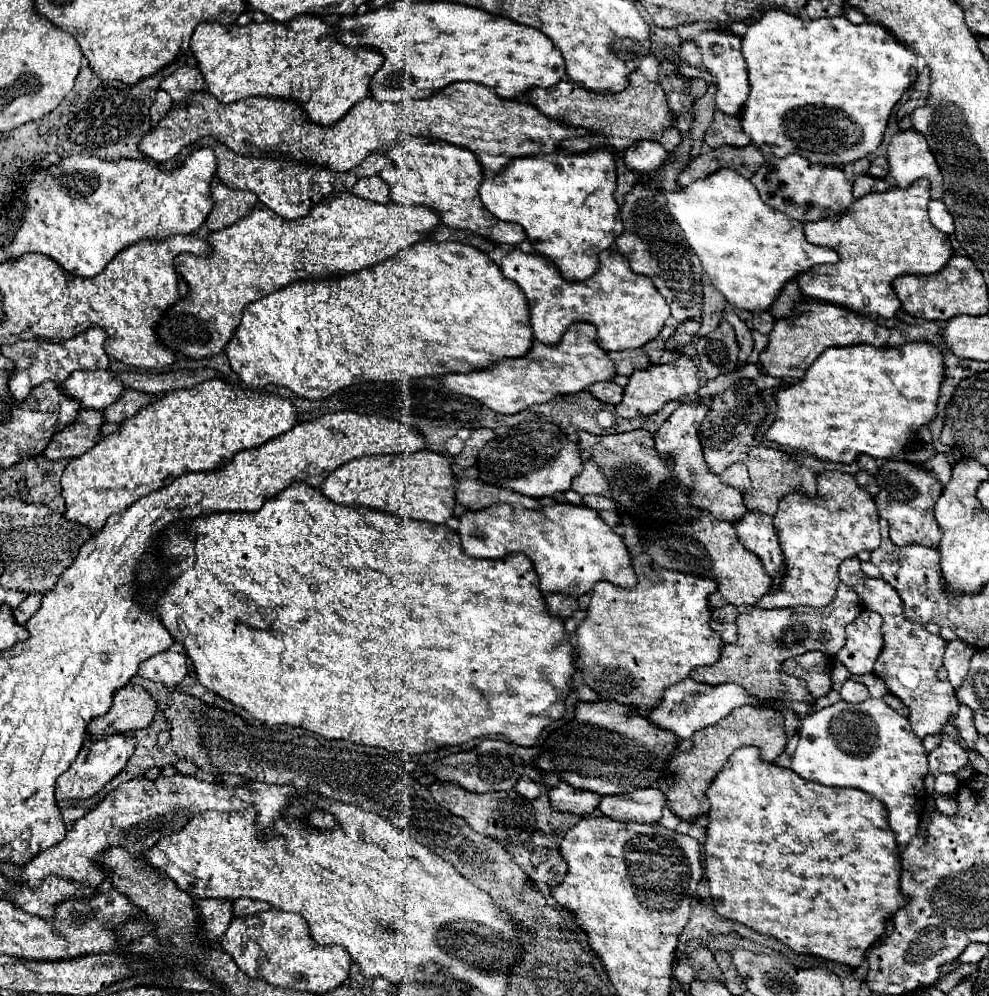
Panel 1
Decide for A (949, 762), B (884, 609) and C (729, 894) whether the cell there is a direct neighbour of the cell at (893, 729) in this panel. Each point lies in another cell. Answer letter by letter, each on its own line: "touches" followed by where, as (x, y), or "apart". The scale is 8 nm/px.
A: touches (927, 763)
B: touches (912, 729)
C: touches (853, 788)

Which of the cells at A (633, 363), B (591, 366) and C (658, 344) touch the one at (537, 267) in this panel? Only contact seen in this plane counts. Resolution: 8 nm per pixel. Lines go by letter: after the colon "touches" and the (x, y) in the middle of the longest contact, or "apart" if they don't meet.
A: touches (625, 349)
B: touches (566, 331)
C: touches (650, 340)

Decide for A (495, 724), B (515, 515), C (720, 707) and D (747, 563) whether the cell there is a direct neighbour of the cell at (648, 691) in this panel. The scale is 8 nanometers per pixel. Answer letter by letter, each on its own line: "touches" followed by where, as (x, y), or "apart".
A: touches (574, 653)
B: touches (615, 583)
C: touches (665, 689)
D: touches (686, 572)

